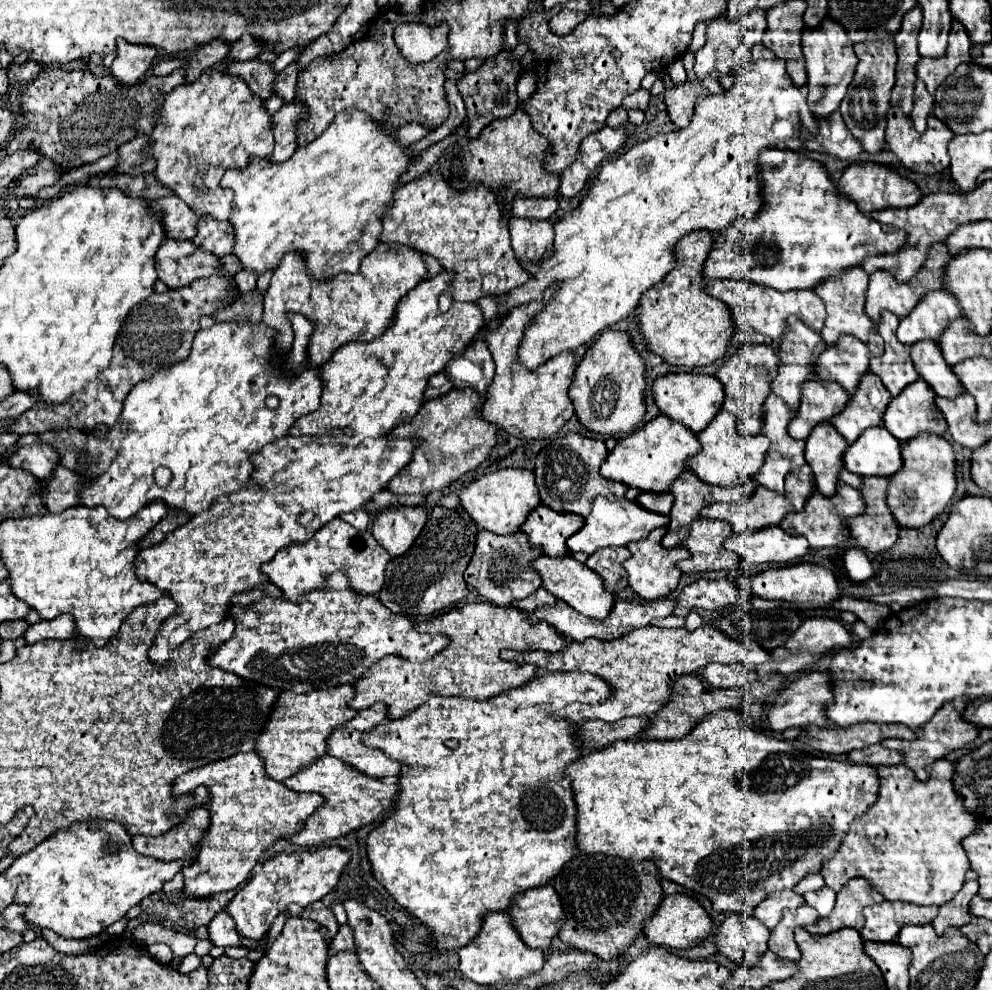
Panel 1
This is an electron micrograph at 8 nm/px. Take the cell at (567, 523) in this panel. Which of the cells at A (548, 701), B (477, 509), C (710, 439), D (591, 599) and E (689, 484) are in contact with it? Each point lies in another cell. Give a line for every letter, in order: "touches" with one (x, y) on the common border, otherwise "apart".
A: apart
B: touches (527, 516)
C: apart
D: touches (555, 556)
E: apart

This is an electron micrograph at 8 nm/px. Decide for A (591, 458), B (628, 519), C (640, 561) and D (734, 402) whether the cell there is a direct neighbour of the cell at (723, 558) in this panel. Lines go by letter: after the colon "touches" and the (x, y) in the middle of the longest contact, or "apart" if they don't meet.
A: apart
B: apart
C: touches (683, 559)
D: apart

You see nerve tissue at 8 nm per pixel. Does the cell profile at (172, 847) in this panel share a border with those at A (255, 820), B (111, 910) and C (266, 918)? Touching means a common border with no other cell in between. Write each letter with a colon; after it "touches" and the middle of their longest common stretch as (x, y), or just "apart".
A: touches (203, 834)
B: touches (153, 857)
C: apart

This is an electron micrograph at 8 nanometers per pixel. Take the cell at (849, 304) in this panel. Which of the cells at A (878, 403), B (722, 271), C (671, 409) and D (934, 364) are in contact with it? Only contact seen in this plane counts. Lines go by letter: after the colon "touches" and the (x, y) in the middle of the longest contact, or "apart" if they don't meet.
A: apart
B: touches (836, 274)
C: apart
D: apart

